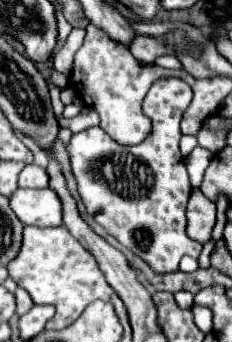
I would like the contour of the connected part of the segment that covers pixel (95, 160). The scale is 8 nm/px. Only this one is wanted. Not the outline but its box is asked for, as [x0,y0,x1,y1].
[65,80,203,274]

